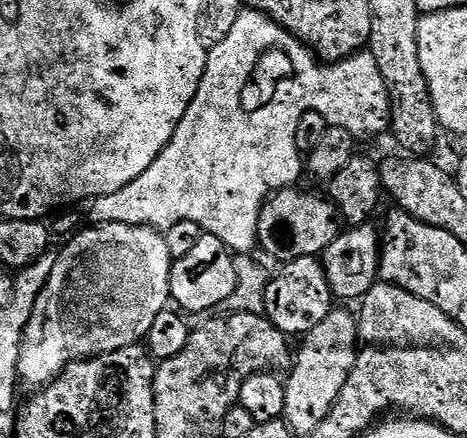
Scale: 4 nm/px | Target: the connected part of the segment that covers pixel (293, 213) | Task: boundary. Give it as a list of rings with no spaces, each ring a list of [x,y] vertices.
[[[297,186],[281,188],[268,196],[259,210],[257,243],[260,251],[280,262],[297,260],[300,256],[320,257],[343,230],[343,221],[333,203],[324,195],[316,196],[313,192],[300,192],[299,189]]]

